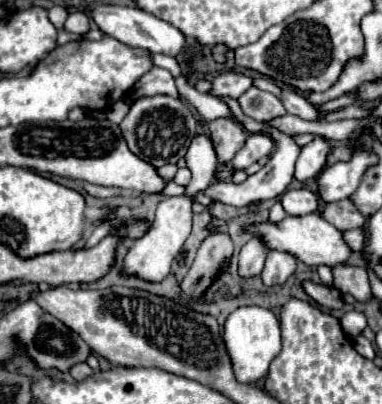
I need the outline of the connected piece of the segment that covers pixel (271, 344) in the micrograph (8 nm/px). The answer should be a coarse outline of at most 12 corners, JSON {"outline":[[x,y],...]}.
{"outline":[[267,308],[227,316],[223,340],[235,378],[265,378],[281,352],[279,320]]}

